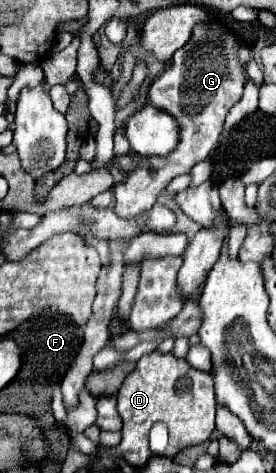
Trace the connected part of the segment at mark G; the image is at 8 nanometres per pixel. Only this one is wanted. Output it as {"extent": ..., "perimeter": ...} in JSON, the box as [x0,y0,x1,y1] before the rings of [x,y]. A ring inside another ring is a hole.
{"extent":[113,19,247,217],"perimeter":[[[217,19],[209,25],[197,25],[185,49],[175,53],[169,67],[149,87],[149,103],[177,119],[179,143],[167,157],[137,157],[139,163],[135,169],[127,173],[121,183],[117,183],[119,193],[115,193],[113,209],[119,217],[135,217],[145,209],[151,209],[157,195],[173,177],[189,173],[195,163],[209,157],[209,153],[217,147],[229,109],[243,95],[245,81],[247,73],[237,61],[237,39],[233,31]]]}

